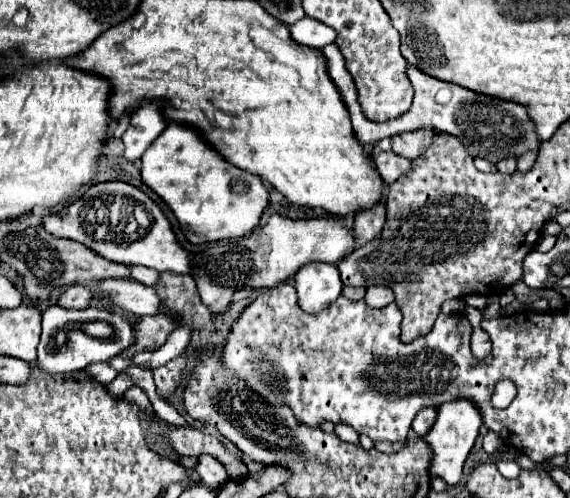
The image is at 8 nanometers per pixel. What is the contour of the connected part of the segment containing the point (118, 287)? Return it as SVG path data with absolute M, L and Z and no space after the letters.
M112 278L102 280L98 284L98 292L110 296L110 302L124 312L146 316L160 312L160 298L156 296L154 288L144 286L136 280L124 280L124 278Z

